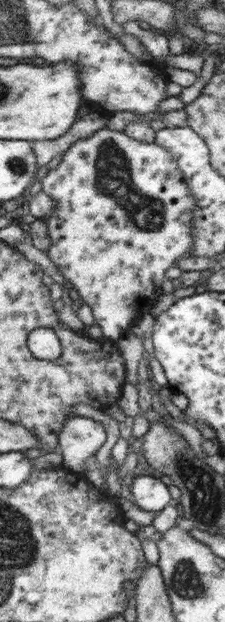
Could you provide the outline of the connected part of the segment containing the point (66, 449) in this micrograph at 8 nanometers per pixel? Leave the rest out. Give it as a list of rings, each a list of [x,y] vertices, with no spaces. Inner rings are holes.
[[[72,414],[59,436],[63,464],[74,473],[85,472],[106,440],[102,422]]]

